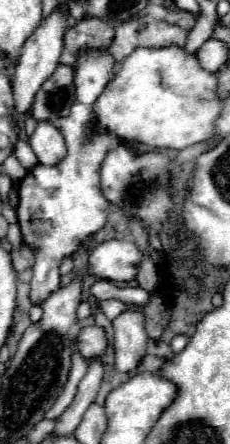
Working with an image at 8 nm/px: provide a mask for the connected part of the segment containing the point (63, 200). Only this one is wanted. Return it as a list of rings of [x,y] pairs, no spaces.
[[[81,51],[79,53],[79,61],[75,63],[75,103],[71,107],[71,113],[63,119],[53,121],[53,125],[61,131],[61,135],[65,137],[67,143],[67,155],[55,163],[55,165],[35,165],[25,179],[19,183],[19,205],[17,205],[17,217],[19,217],[19,225],[21,225],[21,233],[25,239],[25,245],[31,247],[31,251],[35,253],[35,265],[33,265],[33,279],[31,279],[31,293],[29,299],[33,305],[41,305],[53,291],[57,291],[57,287],[61,287],[61,275],[59,275],[59,261],[65,255],[71,255],[79,249],[79,245],[93,233],[97,233],[105,221],[107,221],[107,213],[109,213],[109,201],[103,197],[101,187],[99,187],[99,169],[101,163],[109,151],[109,147],[115,143],[113,135],[93,135],[93,137],[85,137],[85,127],[87,123],[93,123],[93,103],[97,101],[97,97],[103,93],[107,81],[111,79],[113,73],[113,63],[115,59],[109,53],[99,53],[95,55],[95,51]]]

